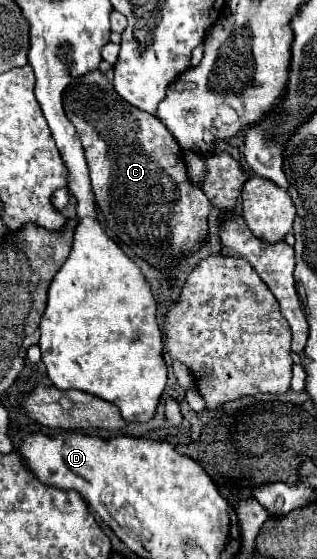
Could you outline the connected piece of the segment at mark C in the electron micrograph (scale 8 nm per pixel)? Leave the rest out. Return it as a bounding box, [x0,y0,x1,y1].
[62,71,210,271]

